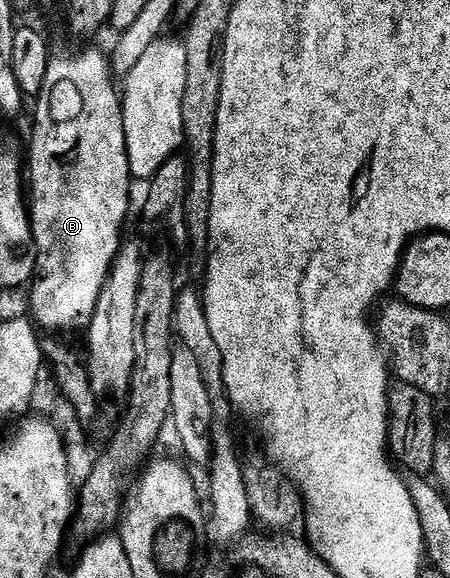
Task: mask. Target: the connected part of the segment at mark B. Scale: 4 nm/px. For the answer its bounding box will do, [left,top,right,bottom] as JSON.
[28,48,132,334]

